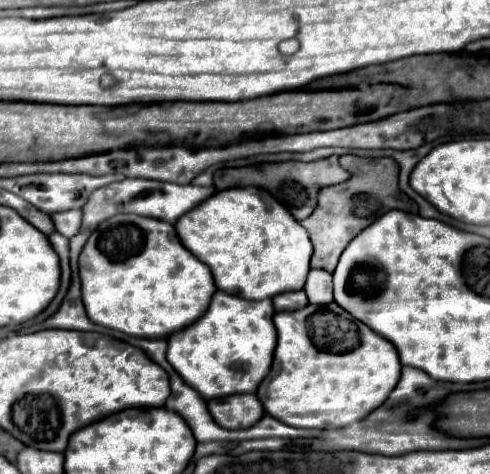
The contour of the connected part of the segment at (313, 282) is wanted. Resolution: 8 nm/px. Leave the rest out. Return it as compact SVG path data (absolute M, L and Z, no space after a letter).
M311 270L303 290L305 290L311 304L329 304L329 302L333 302L331 274L325 272L325 270Z

